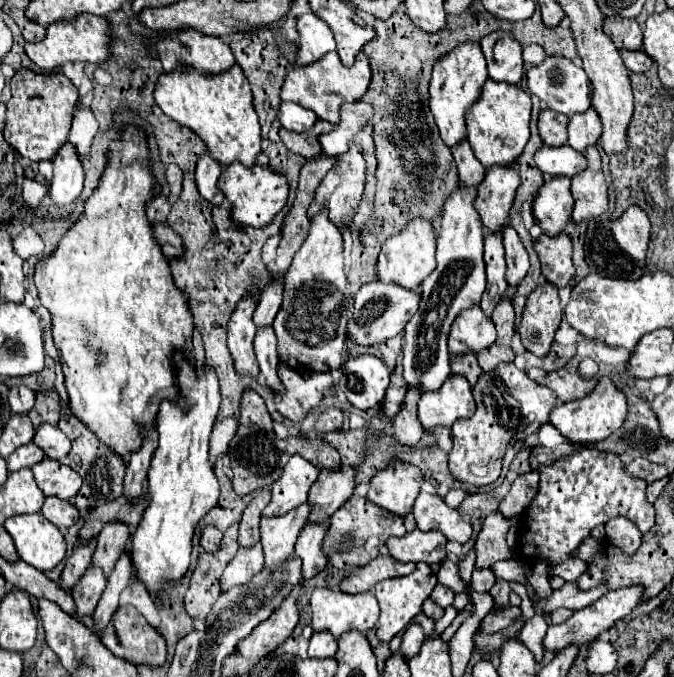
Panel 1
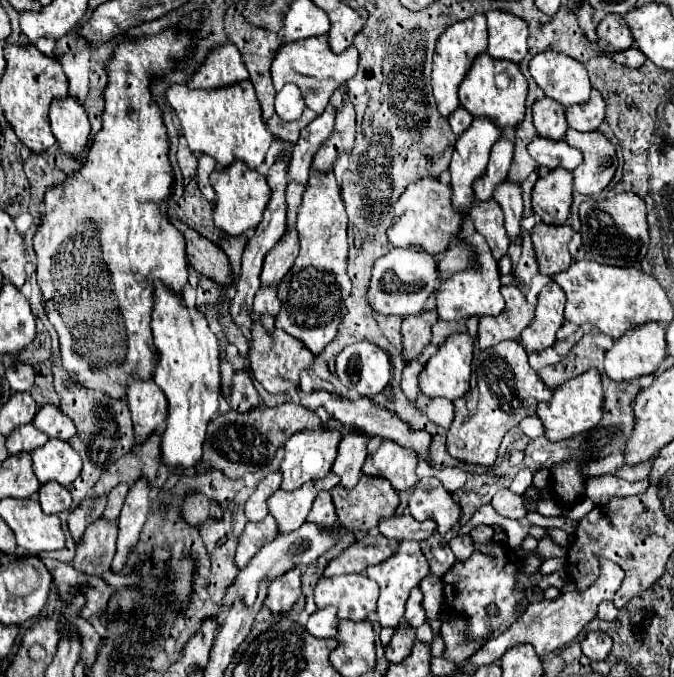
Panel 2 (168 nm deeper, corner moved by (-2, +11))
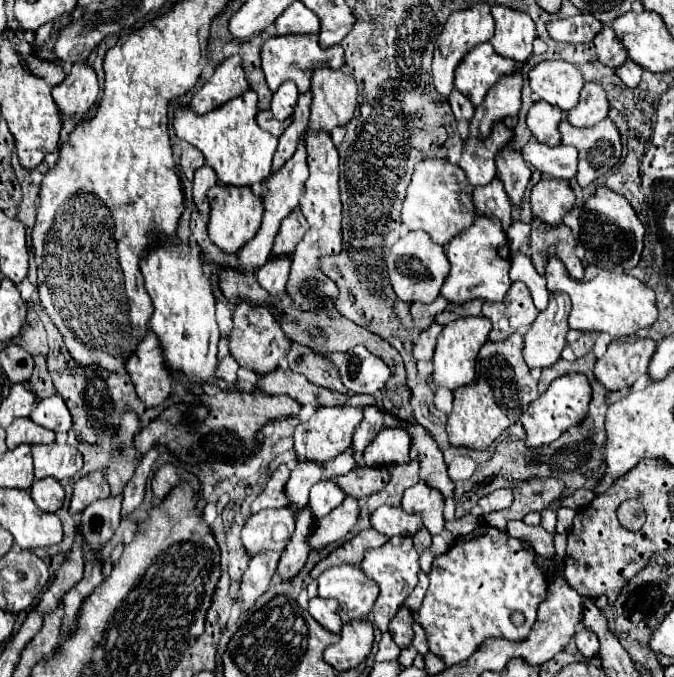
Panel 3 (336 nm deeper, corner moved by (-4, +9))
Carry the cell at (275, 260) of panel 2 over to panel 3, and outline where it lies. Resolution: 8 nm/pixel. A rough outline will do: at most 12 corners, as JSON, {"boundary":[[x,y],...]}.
{"boundary":[[298,207],[282,221],[270,257],[290,255],[308,229]]}

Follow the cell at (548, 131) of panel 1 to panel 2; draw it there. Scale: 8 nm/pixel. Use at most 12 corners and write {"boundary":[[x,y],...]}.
{"boundary":[[544,97],[532,105],[540,137],[564,139],[564,107]]}

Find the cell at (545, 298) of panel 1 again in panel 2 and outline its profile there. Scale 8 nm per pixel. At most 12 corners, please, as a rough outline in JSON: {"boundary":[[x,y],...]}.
{"boundary":[[542,287],[534,319],[522,331],[526,351],[556,343],[566,295]]}

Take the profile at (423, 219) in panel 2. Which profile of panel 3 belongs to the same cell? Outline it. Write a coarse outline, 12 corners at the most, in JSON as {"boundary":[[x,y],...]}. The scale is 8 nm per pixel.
{"boundary":[[422,159],[402,223],[448,245],[474,223],[466,173]]}

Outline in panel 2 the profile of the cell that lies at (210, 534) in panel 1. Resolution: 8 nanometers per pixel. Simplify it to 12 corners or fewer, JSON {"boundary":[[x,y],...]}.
{"boundary":[[202,493],[184,499],[182,517],[194,527],[210,517]]}

